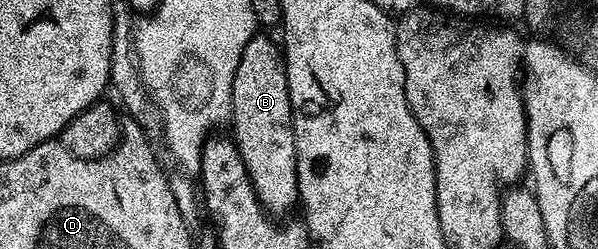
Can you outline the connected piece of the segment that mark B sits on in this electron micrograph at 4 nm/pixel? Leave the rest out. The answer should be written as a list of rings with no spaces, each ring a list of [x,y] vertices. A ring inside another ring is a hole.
[[[255,35],[240,55],[236,79],[232,79],[230,121],[234,125],[232,140],[244,159],[258,202],[271,215],[286,213],[299,204],[298,172],[294,116],[288,91],[286,59],[279,42],[270,37]]]

